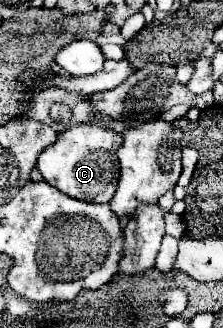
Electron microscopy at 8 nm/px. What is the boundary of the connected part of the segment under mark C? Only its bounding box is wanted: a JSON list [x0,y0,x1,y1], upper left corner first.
[36,125,122,203]

